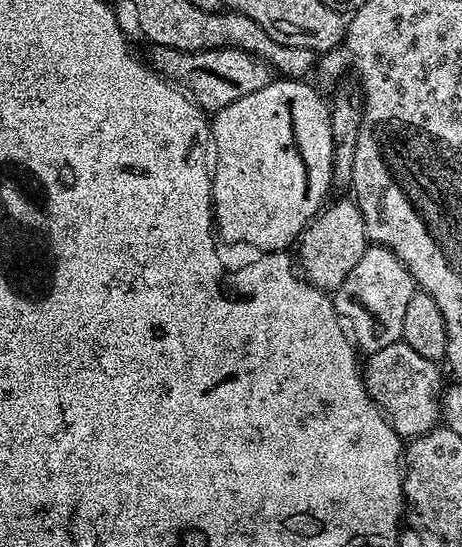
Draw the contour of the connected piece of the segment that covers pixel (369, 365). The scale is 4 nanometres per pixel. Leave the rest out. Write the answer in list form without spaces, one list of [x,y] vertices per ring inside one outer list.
[[[403,340],[384,346],[384,350],[369,353],[364,360],[364,379],[372,402],[389,420],[399,436],[423,436],[440,420],[440,397],[444,387],[442,372],[437,363],[412,350]]]

